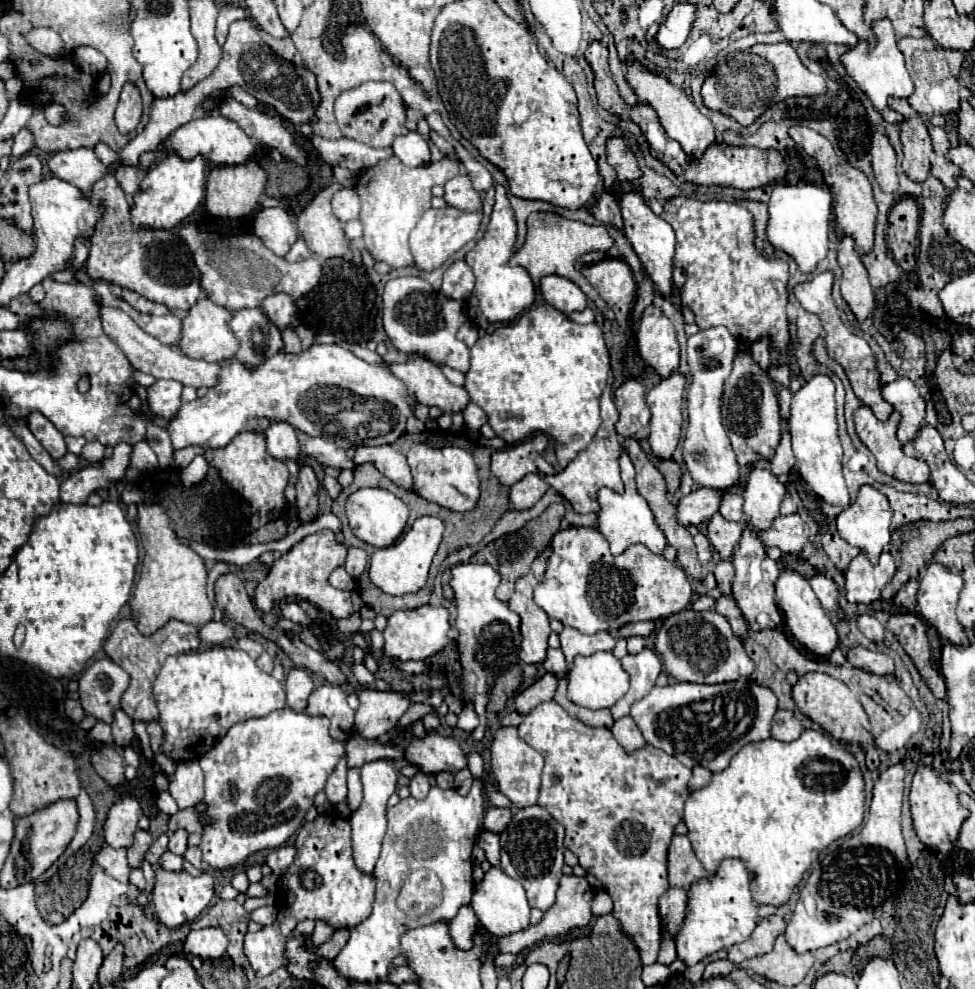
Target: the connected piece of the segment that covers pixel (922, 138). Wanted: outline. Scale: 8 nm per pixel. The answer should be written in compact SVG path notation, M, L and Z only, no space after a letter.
M890 99L890 109L904 115L904 123L900 125L902 127L900 139L904 151L902 169L912 181L922 183L930 175L930 167L932 167L930 157L934 155L928 127L906 99Z

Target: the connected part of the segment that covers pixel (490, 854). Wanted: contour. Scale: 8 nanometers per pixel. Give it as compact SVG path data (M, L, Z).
M484 829L478 835L478 845L486 851L486 859L490 861L490 865L498 867L500 865L500 837L498 837L498 833Z

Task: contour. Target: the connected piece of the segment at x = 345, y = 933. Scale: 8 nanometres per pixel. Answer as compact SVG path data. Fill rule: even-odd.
M348 927L336 929L334 935L332 935L326 943L322 943L322 945L318 947L318 955L322 955L322 957L326 957L326 959L332 961L332 959L340 953L340 949L346 945L348 937L350 937L350 929L348 929Z

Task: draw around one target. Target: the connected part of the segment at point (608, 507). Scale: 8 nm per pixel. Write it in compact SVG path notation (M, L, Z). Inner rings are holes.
M622 451L622 455L620 455L620 469L622 469L624 485L626 485L624 495L618 495L618 493L610 491L608 487L598 491L598 503L602 507L602 511L598 513L598 531L608 539L610 551L614 555L624 553L630 545L646 545L652 553L662 553L664 547L668 545L666 535L658 527L658 523L654 519L654 513L652 513L650 505L646 503L646 499L636 491L636 485L634 485L634 465L632 465L632 461L630 461L626 451Z

